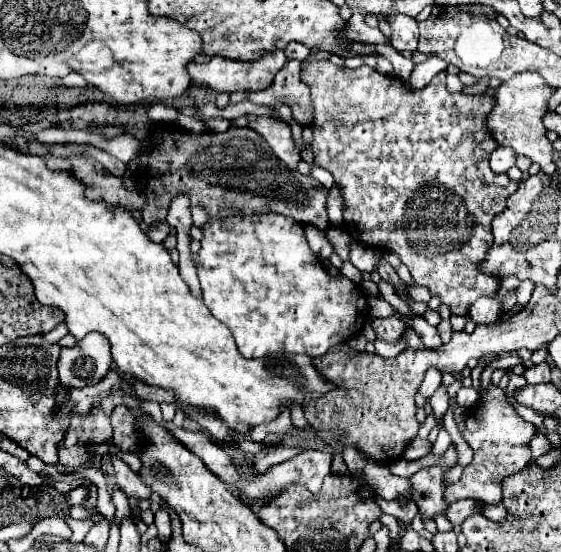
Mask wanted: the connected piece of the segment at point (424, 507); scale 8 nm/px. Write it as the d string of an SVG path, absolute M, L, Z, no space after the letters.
M435 465L423 468L411 477L413 485L411 498L419 507L421 519L433 519L437 513L445 513L449 503L445 501L445 485L443 475L449 471L449 467Z

